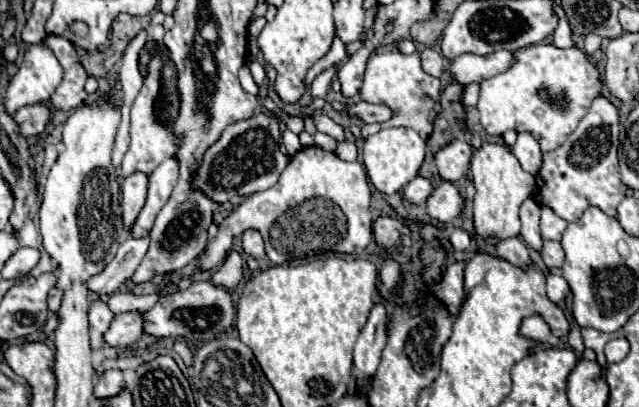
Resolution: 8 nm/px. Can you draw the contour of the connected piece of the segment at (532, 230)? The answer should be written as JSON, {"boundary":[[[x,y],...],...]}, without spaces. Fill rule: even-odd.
{"boundary":[[[528,197],[522,207],[520,207],[520,221],[522,221],[522,237],[524,241],[540,251],[542,249],[542,237],[538,231],[538,223],[540,223],[540,205],[536,203],[536,199]]]}

